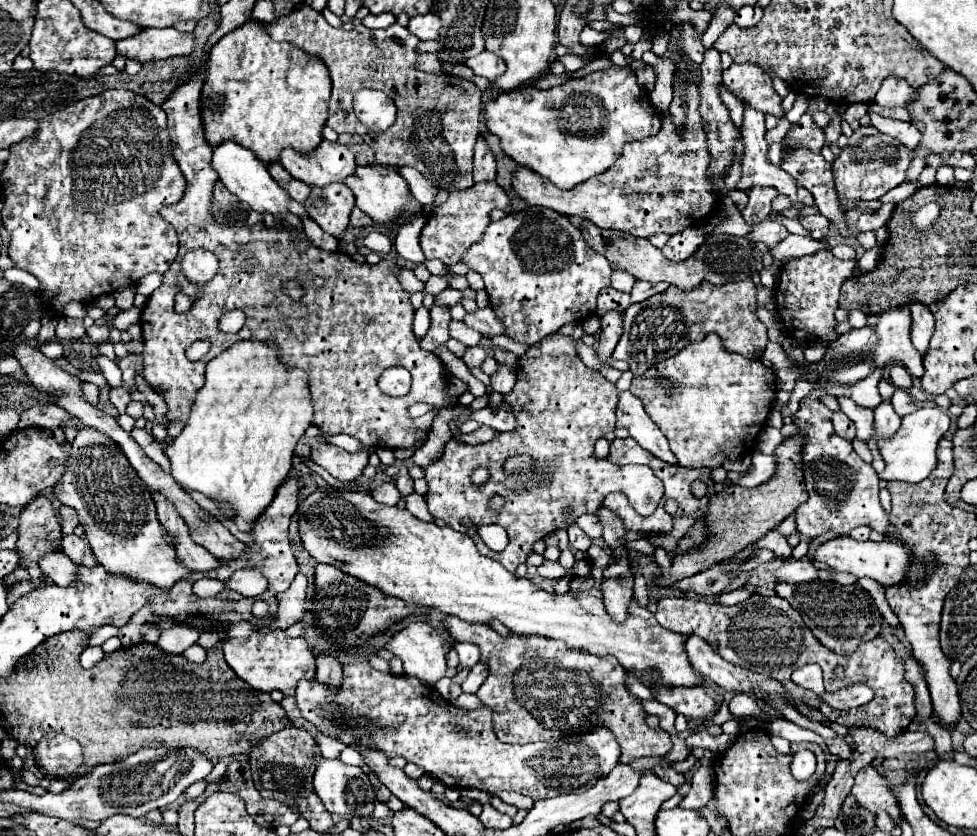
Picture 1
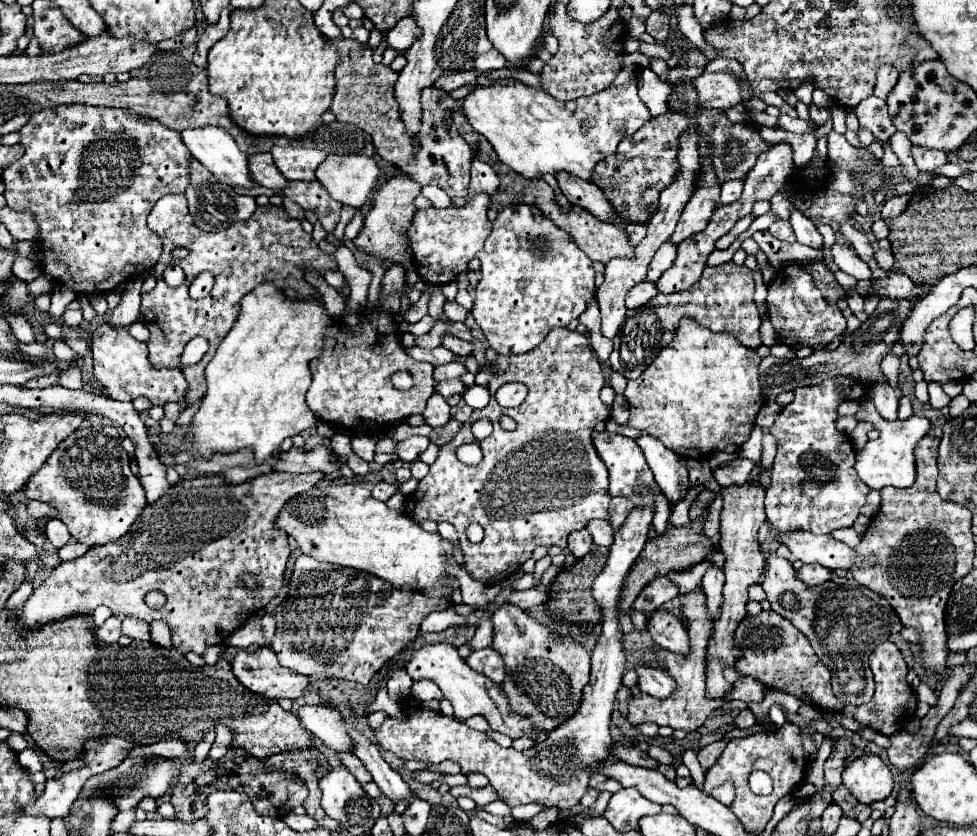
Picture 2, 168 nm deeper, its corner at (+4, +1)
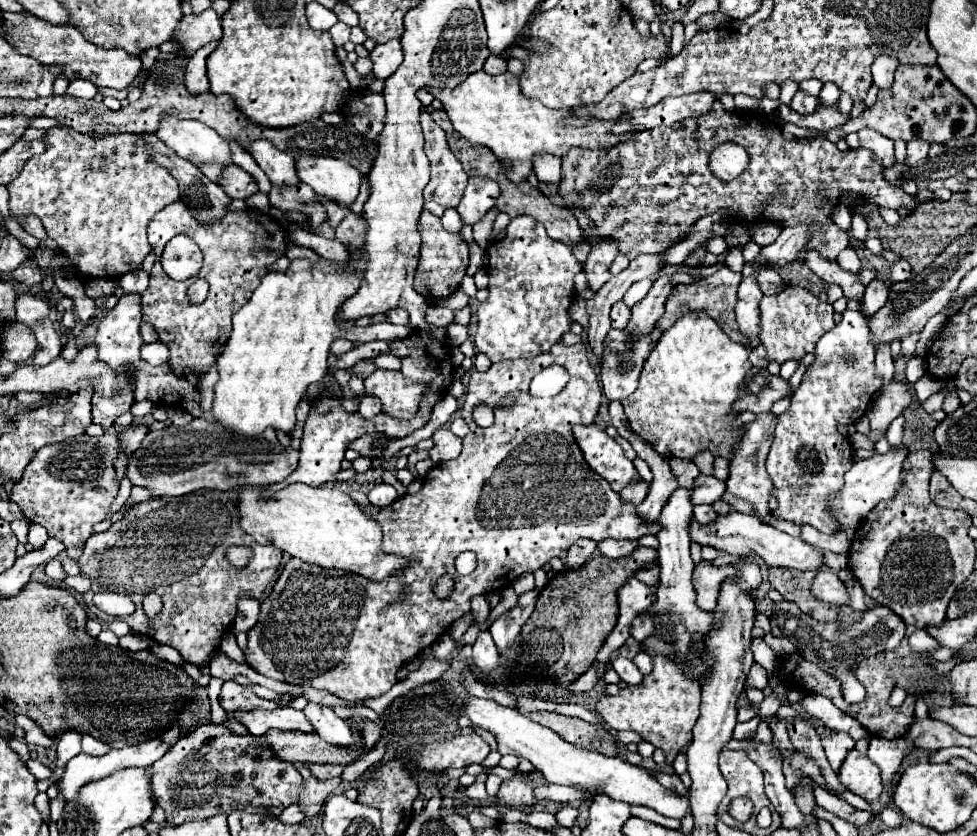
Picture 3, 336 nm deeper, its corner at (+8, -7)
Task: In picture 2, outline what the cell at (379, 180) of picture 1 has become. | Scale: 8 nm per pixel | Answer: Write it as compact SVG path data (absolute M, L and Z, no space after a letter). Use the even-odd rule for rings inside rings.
M328 155L316 173L330 197L354 209L362 209L368 201L378 177L376 161L366 155Z

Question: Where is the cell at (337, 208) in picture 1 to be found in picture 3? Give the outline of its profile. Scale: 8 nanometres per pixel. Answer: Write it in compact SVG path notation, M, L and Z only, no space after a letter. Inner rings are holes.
M304 183L294 185L294 187L272 185L268 193L268 201L272 207L280 211L300 211L308 215L314 227L326 221L326 211L316 203L316 193Z

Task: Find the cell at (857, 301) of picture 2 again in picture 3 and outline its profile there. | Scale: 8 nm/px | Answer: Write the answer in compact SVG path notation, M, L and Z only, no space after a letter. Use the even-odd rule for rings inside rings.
M846 309L842 313L842 321L834 325L826 335L820 337L816 349L814 349L814 363L806 369L800 387L792 393L792 403L786 413L778 417L776 433L774 433L774 443L766 461L768 473L774 481L772 495L778 499L778 509L774 511L776 517L794 521L796 525L810 523L822 533L836 533L838 523L834 517L830 517L826 509L826 501L830 493L836 489L842 489L844 485L844 473L854 465L852 459L852 445L846 437L838 433L838 423L854 423L858 417L864 415L864 407L870 405L872 397L876 391L882 387L882 377L876 375L876 365L874 365L874 345L870 341L868 333L868 323L858 311Z

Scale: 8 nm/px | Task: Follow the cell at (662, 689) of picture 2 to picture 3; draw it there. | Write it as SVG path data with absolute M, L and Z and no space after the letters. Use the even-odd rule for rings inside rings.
M616 655L616 657L610 659L610 663L612 661L614 661L614 671L620 675L620 679L624 683L628 683L628 685L640 685L642 673L636 669L636 665L630 659L626 659L622 655Z

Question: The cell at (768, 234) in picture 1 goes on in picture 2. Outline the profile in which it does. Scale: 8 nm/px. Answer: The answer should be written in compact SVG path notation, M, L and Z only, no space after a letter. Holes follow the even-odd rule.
M779 219L770 225L768 231L772 236L781 241L787 241L789 243L793 243L796 241L794 231L789 221Z

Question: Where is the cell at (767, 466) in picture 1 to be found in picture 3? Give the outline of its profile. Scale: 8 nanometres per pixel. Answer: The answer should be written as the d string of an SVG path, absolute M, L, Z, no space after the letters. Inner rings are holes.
M698 475L694 487L690 489L690 501L692 505L714 503L722 497L724 489L726 489L724 481L718 481L714 475Z

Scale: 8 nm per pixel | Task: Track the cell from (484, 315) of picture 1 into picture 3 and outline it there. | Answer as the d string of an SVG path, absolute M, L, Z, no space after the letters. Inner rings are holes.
M430 305L426 309L426 323L430 325L438 325L438 327L448 327L454 321L454 313L448 307L438 307L438 305Z

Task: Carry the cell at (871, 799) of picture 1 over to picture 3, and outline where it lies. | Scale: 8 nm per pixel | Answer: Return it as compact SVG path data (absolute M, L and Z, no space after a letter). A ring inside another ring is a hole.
M852 749L846 757L846 761L838 769L840 783L856 793L858 797L866 799L868 803L876 801L882 793L882 781L880 781L880 769L876 763L872 763L866 755Z

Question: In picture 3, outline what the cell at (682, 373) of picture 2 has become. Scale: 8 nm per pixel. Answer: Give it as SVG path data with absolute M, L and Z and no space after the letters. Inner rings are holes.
M690 311L662 333L658 345L644 363L638 389L628 401L622 403L624 413L632 431L650 443L662 457L692 459L696 453L708 449L714 457L732 459L734 445L742 437L742 429L732 431L732 423L736 419L736 413L732 413L732 403L738 399L738 383L750 369L748 349L742 343L732 341L704 311Z

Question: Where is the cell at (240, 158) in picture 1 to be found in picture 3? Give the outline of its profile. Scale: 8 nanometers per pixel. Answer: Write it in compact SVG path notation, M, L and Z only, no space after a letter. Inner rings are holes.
M166 115L160 119L158 139L172 147L180 157L192 163L220 161L224 167L232 163L228 141L222 139L214 129L198 121L182 121Z

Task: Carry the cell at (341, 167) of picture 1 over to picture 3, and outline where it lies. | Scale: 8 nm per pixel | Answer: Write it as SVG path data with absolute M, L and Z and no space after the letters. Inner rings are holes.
M254 141L248 153L256 159L260 169L268 175L274 185L298 185L298 175L294 169L294 157L276 149L270 141Z

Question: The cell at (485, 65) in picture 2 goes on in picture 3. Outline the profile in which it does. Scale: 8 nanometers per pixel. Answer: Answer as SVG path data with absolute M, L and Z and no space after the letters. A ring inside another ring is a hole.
M490 55L484 63L484 71L488 75L502 75L506 71L506 57L502 55Z

